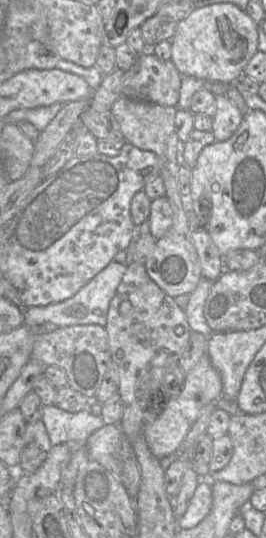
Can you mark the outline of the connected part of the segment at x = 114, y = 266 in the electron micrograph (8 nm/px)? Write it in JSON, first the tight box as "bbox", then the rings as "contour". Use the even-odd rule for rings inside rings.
{"bbox":[24,261,128,328],"contour":[[[112,261],[74,296],[59,302],[41,307],[28,307],[25,312],[24,326],[40,328],[41,326],[70,327],[80,325],[99,325],[104,327],[107,322],[109,304],[114,297],[128,264]]]}

